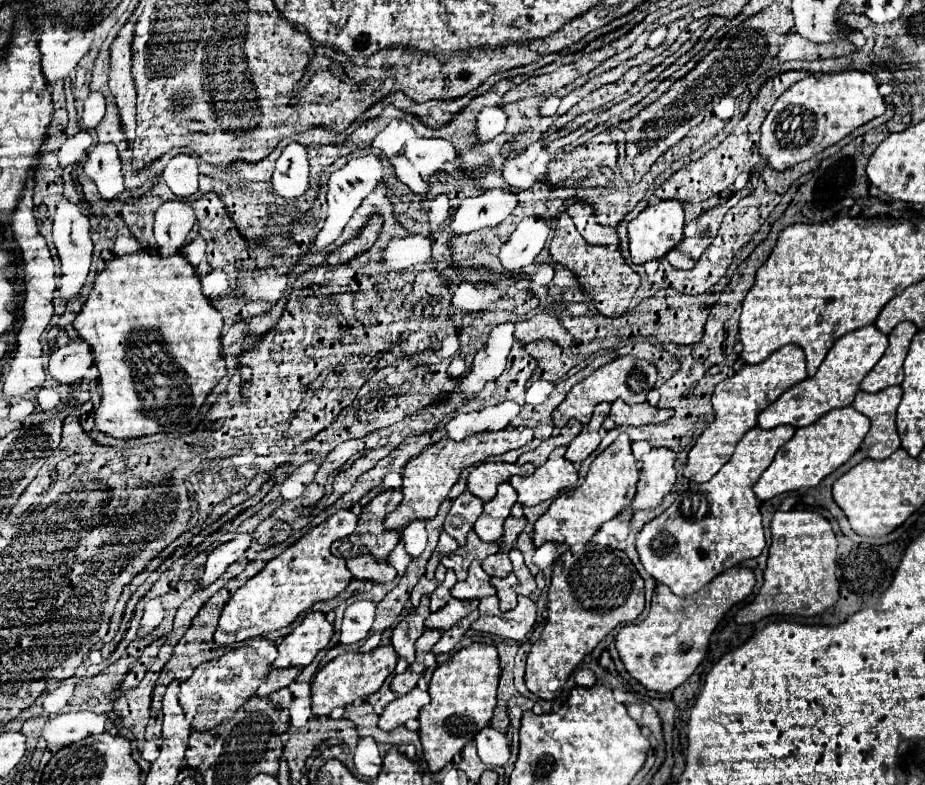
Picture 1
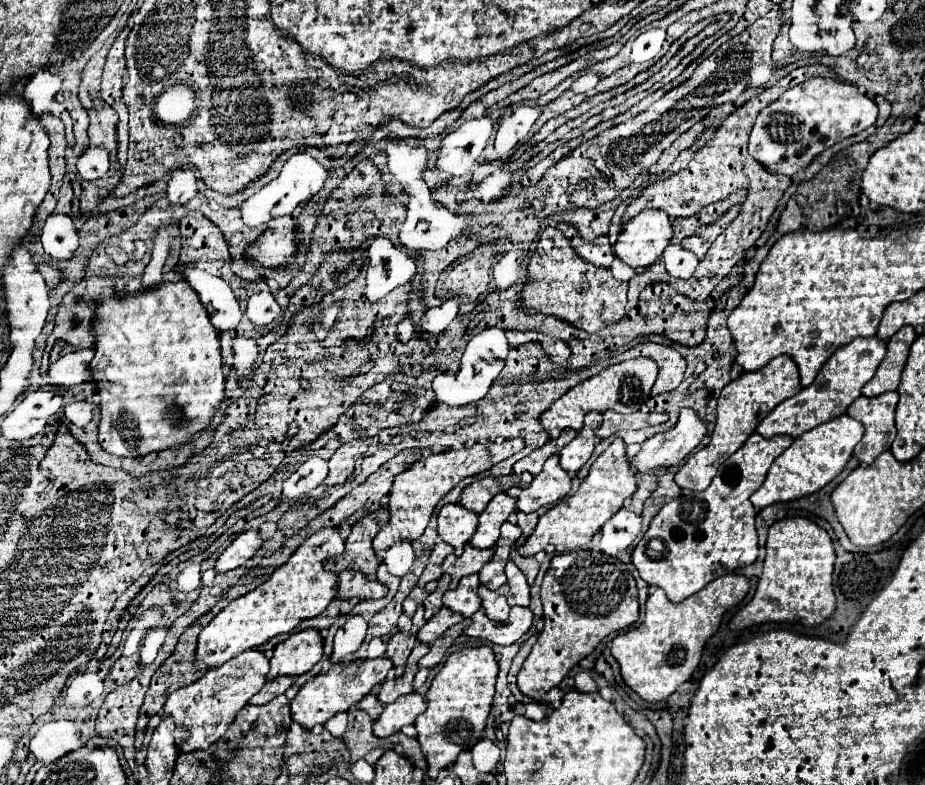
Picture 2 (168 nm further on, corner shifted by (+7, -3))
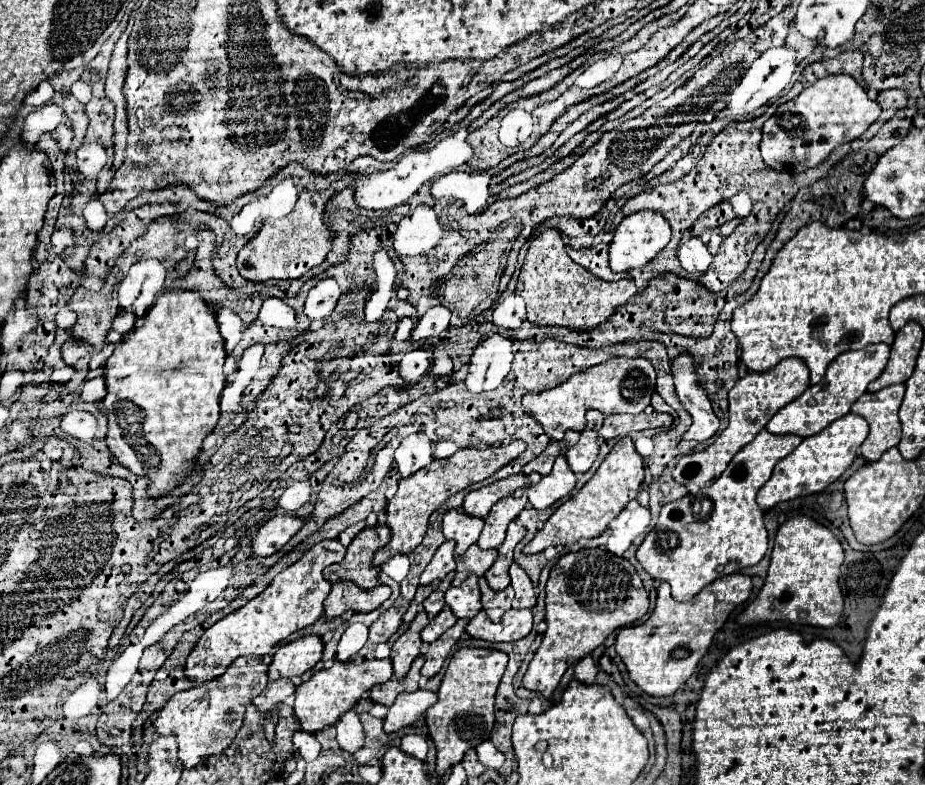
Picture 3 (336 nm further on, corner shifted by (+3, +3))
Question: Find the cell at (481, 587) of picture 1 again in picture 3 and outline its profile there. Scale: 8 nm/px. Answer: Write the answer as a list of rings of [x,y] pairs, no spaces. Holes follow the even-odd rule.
[[[470,575],[460,587],[450,587],[446,591],[446,603],[456,613],[456,617],[472,619],[482,609],[478,577]]]

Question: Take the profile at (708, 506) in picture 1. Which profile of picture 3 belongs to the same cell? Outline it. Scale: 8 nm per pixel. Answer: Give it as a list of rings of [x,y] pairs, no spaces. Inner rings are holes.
[[[762,429],[752,443],[732,457],[726,471],[710,487],[664,505],[656,527],[636,551],[644,571],[654,579],[668,581],[674,599],[688,601],[718,577],[756,565],[768,549],[764,513],[756,505],[756,493],[770,479],[774,465],[792,453],[800,441],[798,435],[772,435]]]

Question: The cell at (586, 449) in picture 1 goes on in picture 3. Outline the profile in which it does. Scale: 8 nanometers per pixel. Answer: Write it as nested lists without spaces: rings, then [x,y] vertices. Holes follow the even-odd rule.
[[[584,429],[580,433],[580,441],[566,451],[568,465],[574,473],[586,473],[598,455],[598,433],[592,429]]]

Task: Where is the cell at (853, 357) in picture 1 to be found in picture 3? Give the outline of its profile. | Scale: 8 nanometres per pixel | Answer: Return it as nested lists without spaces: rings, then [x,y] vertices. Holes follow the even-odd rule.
[[[874,343],[874,345],[866,345],[866,349],[840,353],[828,365],[822,381],[818,385],[810,385],[800,397],[796,397],[786,407],[782,407],[772,417],[772,421],[766,425],[766,429],[770,433],[776,433],[776,435],[794,433],[794,435],[800,435],[800,437],[810,437],[810,435],[820,433],[826,425],[830,425],[832,421],[850,413],[852,403],[860,395],[866,393],[868,383],[874,381],[884,371],[884,367],[888,363],[888,355],[890,355],[890,345],[886,345],[886,343]]]

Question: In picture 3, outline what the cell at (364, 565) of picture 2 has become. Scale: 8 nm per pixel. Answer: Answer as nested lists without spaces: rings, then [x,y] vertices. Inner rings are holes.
[[[374,525],[362,529],[348,545],[346,557],[324,569],[324,577],[334,581],[354,581],[362,589],[372,589],[378,585],[378,569],[372,565],[374,553],[390,541],[388,525]]]

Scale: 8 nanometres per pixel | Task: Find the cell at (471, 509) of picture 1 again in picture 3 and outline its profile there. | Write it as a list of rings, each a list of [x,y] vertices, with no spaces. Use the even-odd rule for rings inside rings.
[[[450,509],[442,521],[444,537],[456,541],[458,555],[464,555],[466,549],[478,541],[482,527],[484,527],[482,519],[478,519],[474,515],[466,515],[460,509]]]

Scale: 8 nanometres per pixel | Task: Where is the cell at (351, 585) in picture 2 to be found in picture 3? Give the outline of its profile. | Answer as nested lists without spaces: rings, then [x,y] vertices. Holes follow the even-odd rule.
[[[338,581],[332,583],[332,591],[324,601],[324,615],[328,619],[344,615],[348,609],[354,609],[356,613],[360,611],[372,611],[380,607],[388,597],[392,589],[386,585],[376,585],[374,589],[360,589],[354,585],[354,581]]]

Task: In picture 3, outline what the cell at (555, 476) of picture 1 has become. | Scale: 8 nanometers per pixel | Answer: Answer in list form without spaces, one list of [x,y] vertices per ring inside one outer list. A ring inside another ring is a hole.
[[[560,455],[560,457],[556,457],[550,475],[542,477],[540,483],[518,489],[518,491],[522,491],[528,497],[530,505],[534,509],[546,509],[546,507],[554,505],[556,501],[568,497],[570,491],[574,489],[574,485],[576,485],[576,475],[568,467],[566,457]]]

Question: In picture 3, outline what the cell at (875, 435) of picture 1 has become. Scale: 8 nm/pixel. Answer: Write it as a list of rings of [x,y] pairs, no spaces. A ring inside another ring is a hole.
[[[900,383],[884,387],[878,393],[864,393],[852,405],[852,413],[862,415],[870,425],[870,435],[860,447],[866,461],[876,461],[886,449],[898,445],[902,437],[898,419],[902,397],[904,397],[904,385]]]

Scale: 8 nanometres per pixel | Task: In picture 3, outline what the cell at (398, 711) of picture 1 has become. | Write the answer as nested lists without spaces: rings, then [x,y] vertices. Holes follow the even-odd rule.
[[[418,689],[414,693],[400,693],[394,701],[394,705],[388,707],[388,715],[384,719],[384,731],[392,733],[402,727],[408,727],[416,723],[430,705],[436,703],[436,693]]]

